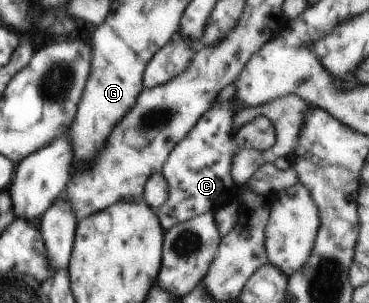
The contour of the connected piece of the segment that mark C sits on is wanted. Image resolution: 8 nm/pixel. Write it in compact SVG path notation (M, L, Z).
M214 103L190 130L189 135L170 152L161 171L169 183L169 196L156 213L164 230L199 215L215 213L226 203L235 201L241 186L231 178L234 154L240 148L268 150L274 145L275 129L268 118L256 118L241 128L235 127L233 117L237 107L234 103L232 111L228 105L216 107Z

